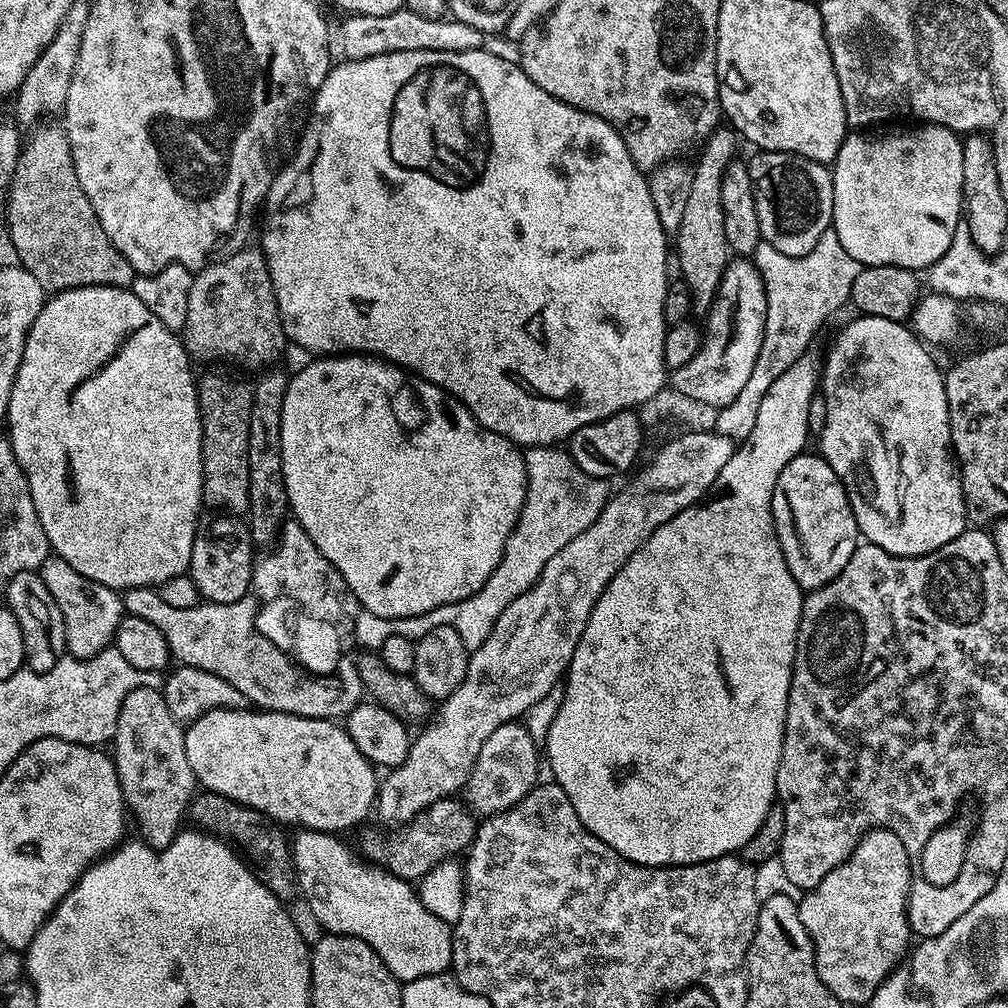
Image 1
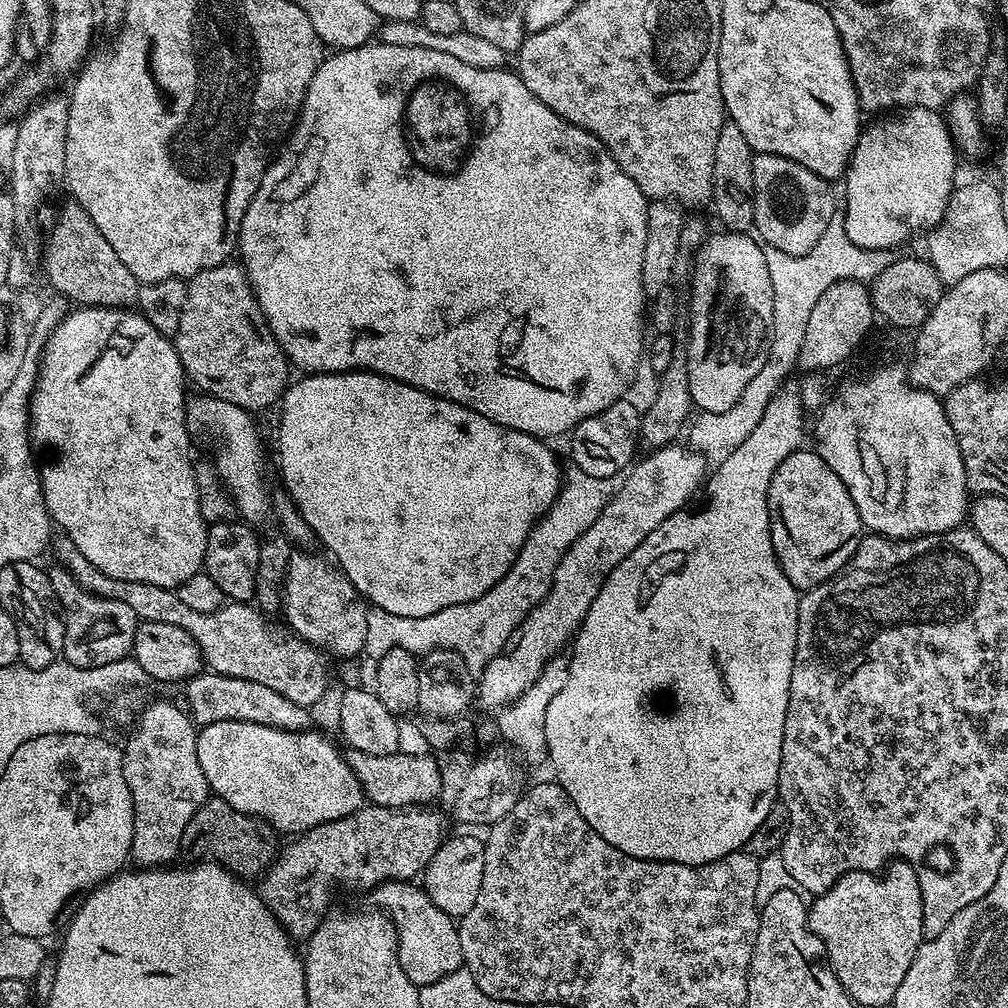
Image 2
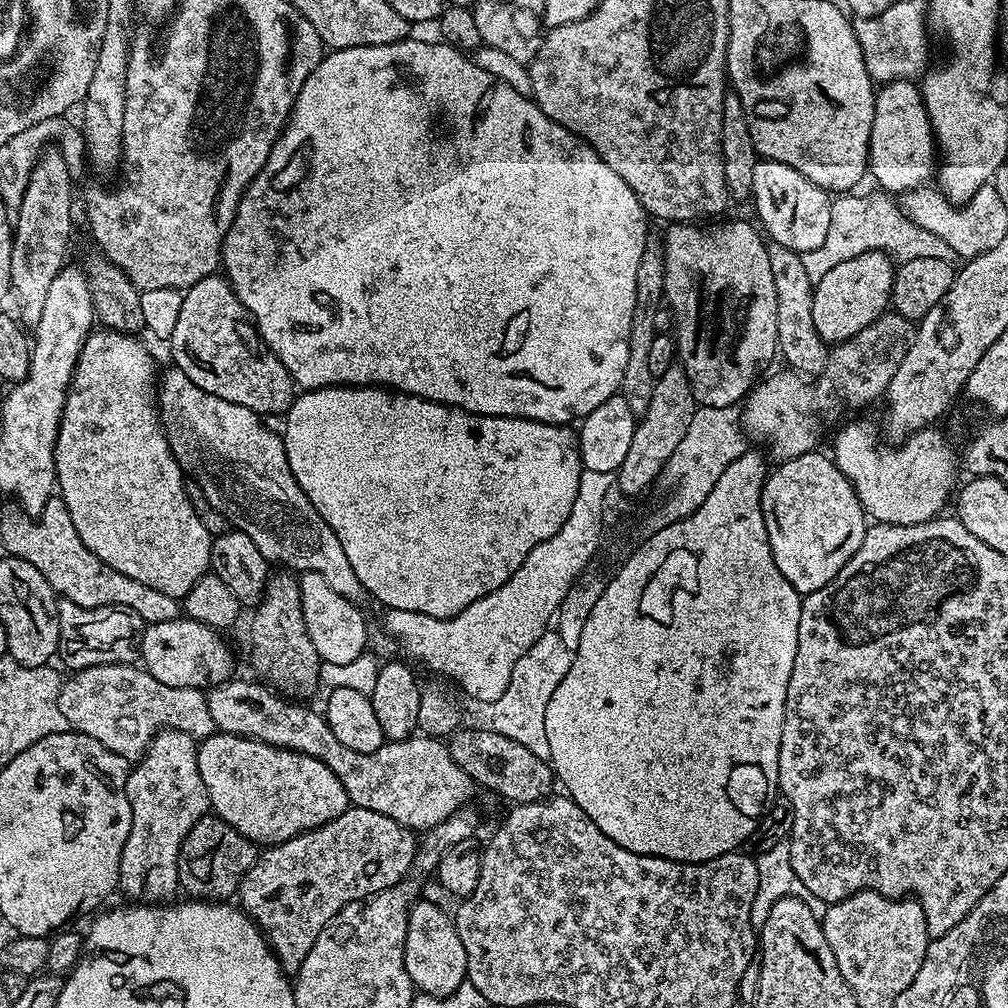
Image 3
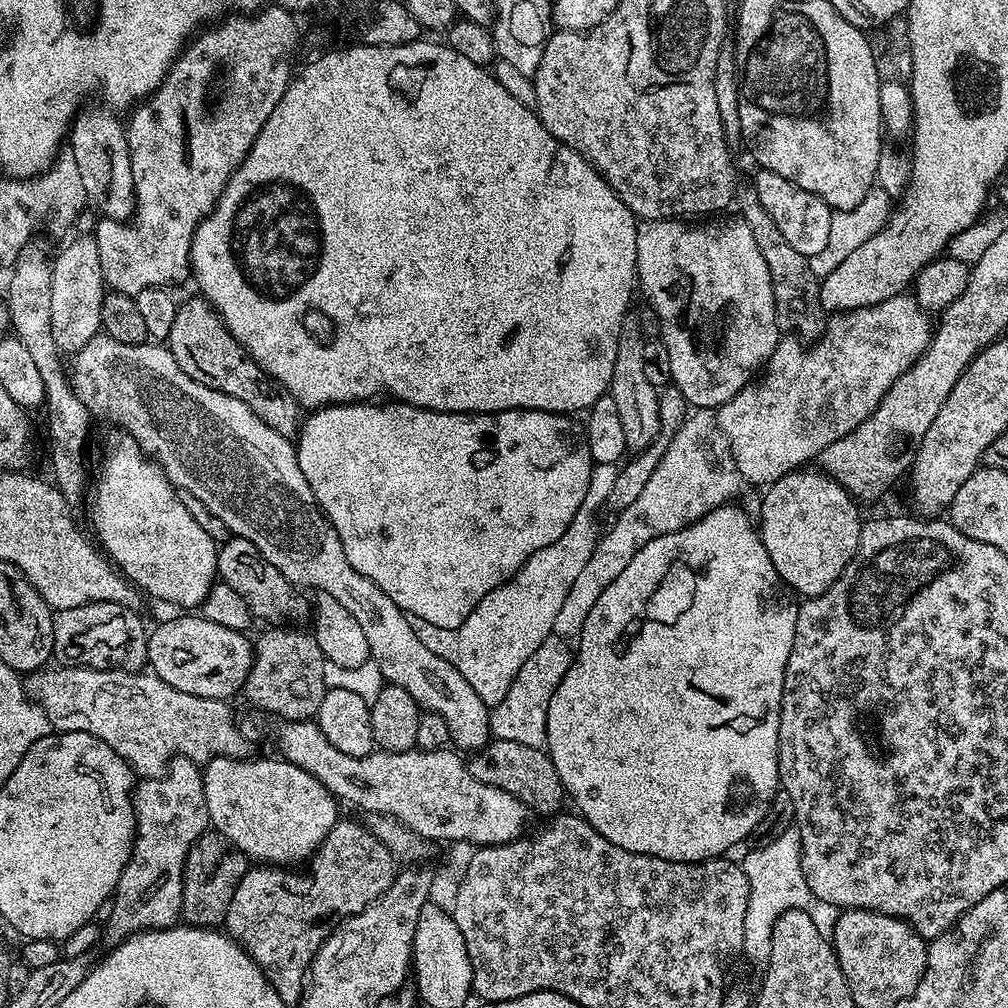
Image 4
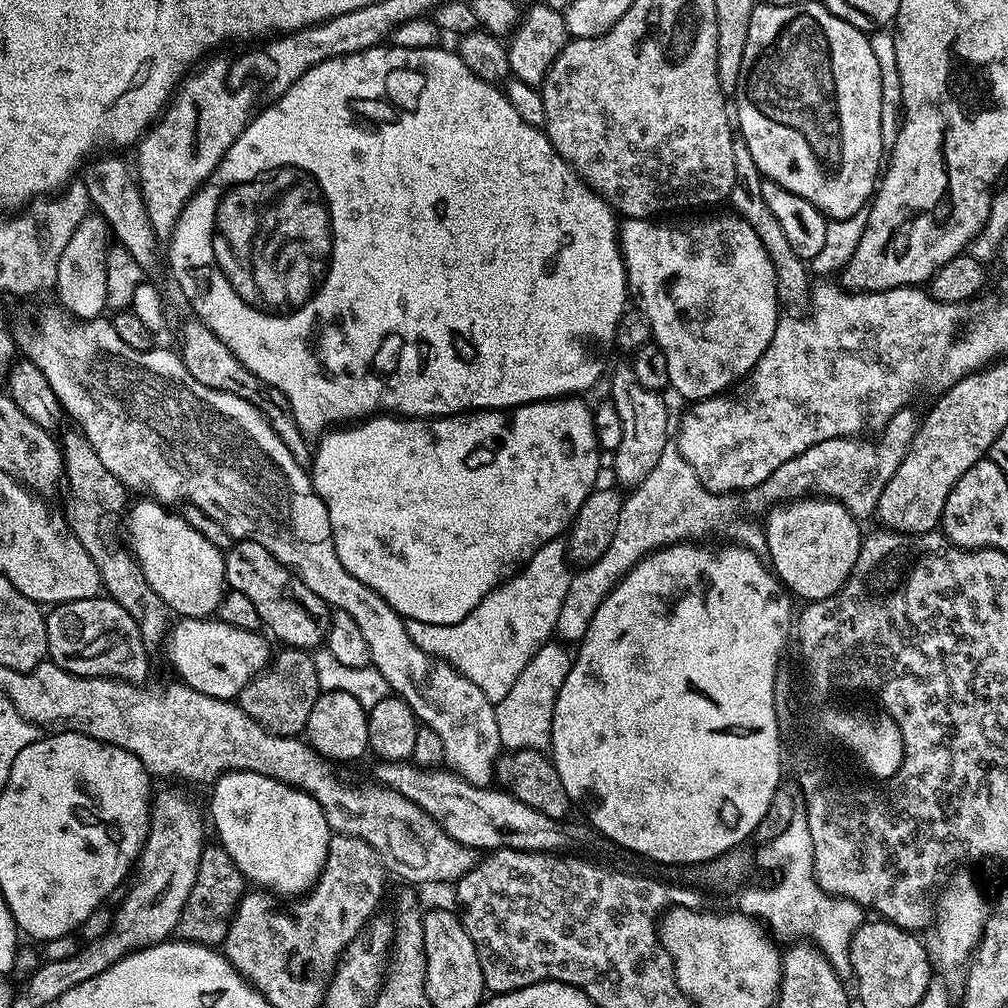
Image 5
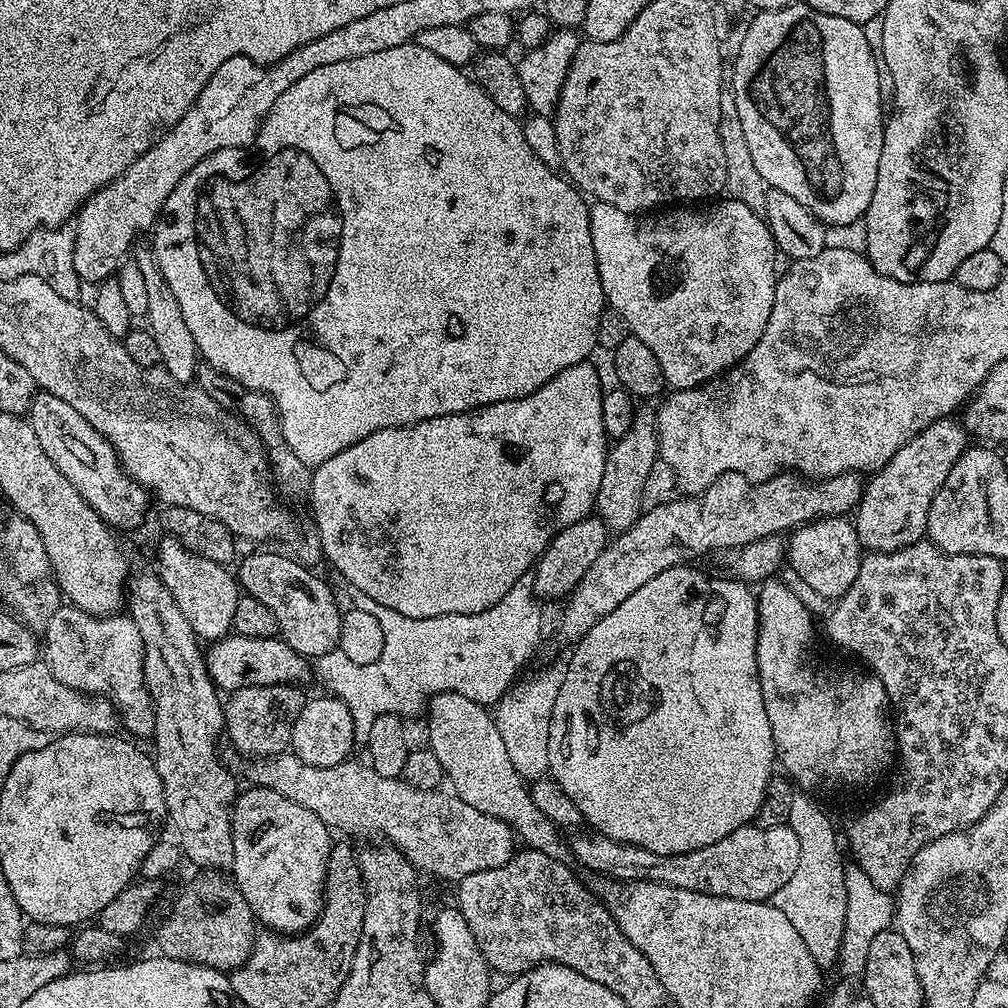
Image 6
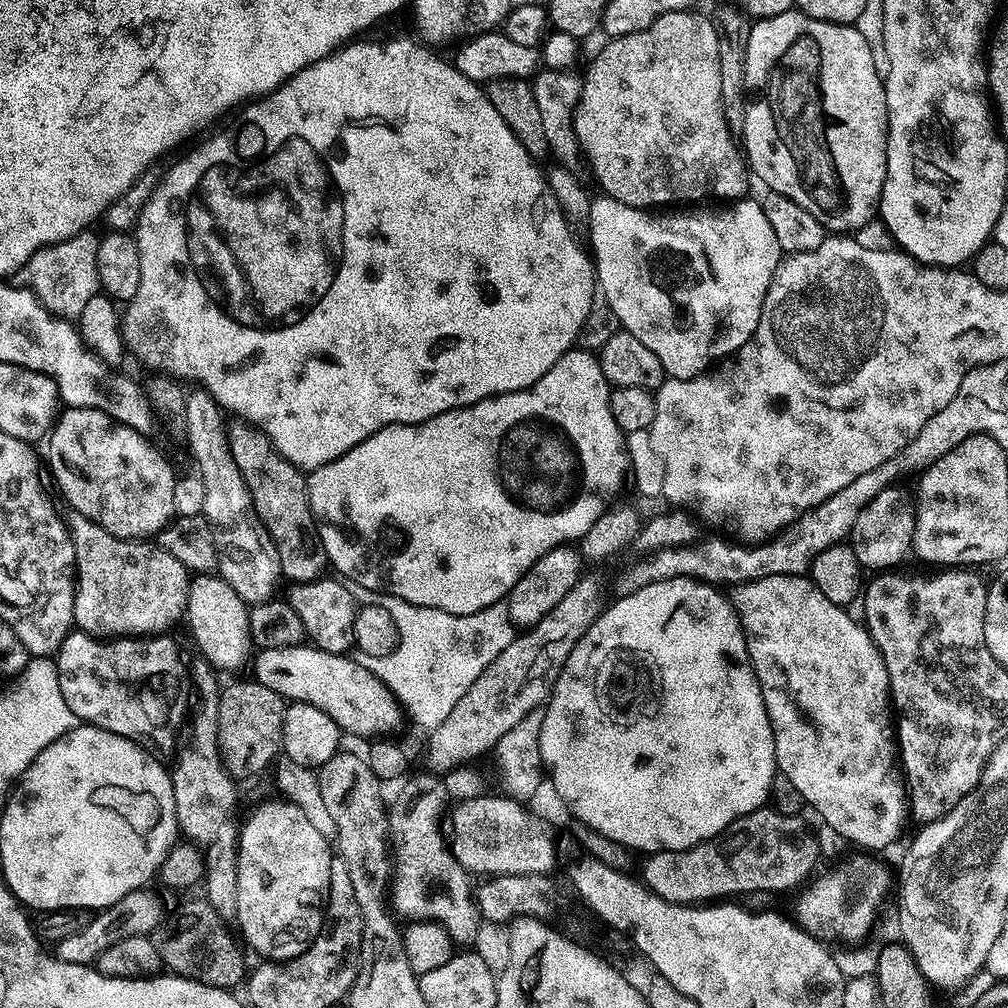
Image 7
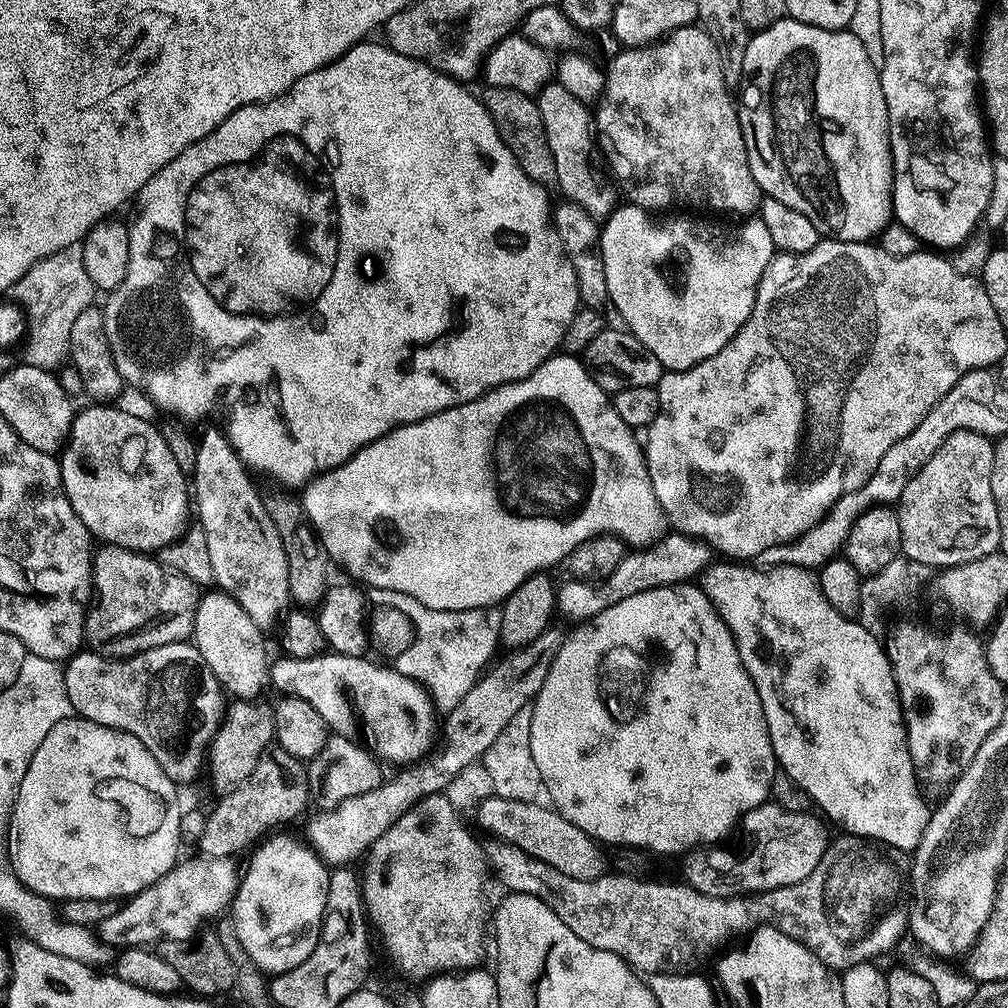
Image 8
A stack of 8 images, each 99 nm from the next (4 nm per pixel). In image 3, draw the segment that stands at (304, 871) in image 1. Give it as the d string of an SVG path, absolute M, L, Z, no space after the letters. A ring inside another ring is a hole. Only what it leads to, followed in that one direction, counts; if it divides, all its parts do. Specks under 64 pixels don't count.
M425 898L417 900L408 913L404 961L413 989L429 996L445 996L458 990L468 975L466 946L462 946L462 938L458 938L455 919Z

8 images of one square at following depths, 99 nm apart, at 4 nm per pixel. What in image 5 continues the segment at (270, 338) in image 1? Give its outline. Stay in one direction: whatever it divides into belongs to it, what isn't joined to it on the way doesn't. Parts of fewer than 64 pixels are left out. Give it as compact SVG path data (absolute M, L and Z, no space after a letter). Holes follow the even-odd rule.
M192 318L189 321L184 328L184 349L179 349L178 352L186 370L190 370L190 374L194 378L198 378L198 382L202 382L202 386L210 386L210 390L234 394L260 409L260 413L270 422L274 434L278 434L278 438L282 438L282 442L286 446L286 450L290 450L294 462L298 462L298 466L307 469L310 464L310 444L304 433L300 431L298 422L294 422L290 402L286 402L286 394L282 394L282 390L262 382L254 374L250 374L250 370L246 370L246 366L242 366L234 358L229 348L199 320Z

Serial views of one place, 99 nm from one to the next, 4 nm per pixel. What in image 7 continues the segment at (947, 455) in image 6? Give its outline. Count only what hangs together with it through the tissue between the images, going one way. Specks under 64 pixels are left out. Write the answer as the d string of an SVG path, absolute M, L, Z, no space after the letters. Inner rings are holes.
M893 486L882 490L862 514L858 514L858 522L854 522L854 530L850 537L850 547L854 550L854 558L858 558L861 569L892 570L903 562L912 552L912 539L916 525L916 502L913 493L901 486Z

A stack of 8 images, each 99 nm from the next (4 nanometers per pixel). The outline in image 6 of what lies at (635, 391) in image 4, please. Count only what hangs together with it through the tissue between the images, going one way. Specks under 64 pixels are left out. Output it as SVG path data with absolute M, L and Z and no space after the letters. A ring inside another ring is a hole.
M641 407L634 414L634 422L630 422L628 433L609 447L606 466L602 470L602 486L598 486L594 512L613 533L626 531L642 515L642 509L646 504L644 498L646 478L658 463L659 451L655 411L651 407L649 409Z

